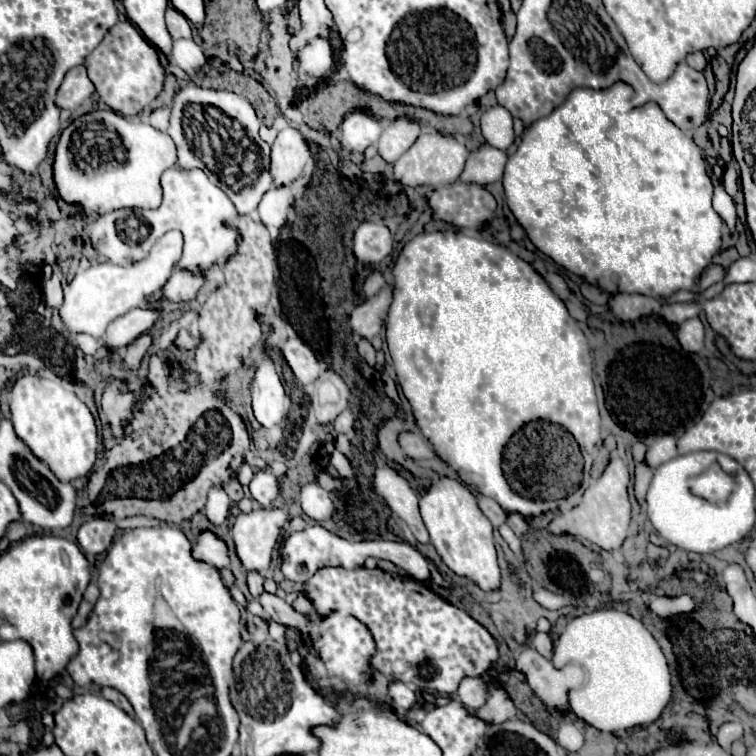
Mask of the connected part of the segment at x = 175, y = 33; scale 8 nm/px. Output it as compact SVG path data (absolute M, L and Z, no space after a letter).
M170 7L166 11L166 27L174 39L192 39L190 21L180 11L176 11L174 7Z

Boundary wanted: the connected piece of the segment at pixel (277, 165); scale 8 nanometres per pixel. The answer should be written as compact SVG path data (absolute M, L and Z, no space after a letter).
M286 127L278 133L272 143L272 175L278 185L292 183L304 171L312 169L312 163L308 141L298 129Z

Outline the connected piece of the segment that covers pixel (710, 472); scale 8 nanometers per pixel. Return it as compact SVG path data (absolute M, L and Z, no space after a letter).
M718 465L712 467L694 479L690 491L710 503L724 503L734 489L734 477L722 471Z

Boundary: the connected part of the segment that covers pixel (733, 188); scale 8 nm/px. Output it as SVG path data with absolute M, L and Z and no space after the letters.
M735 161L730 162L725 167L721 184L731 197L734 197L740 190L739 174Z

